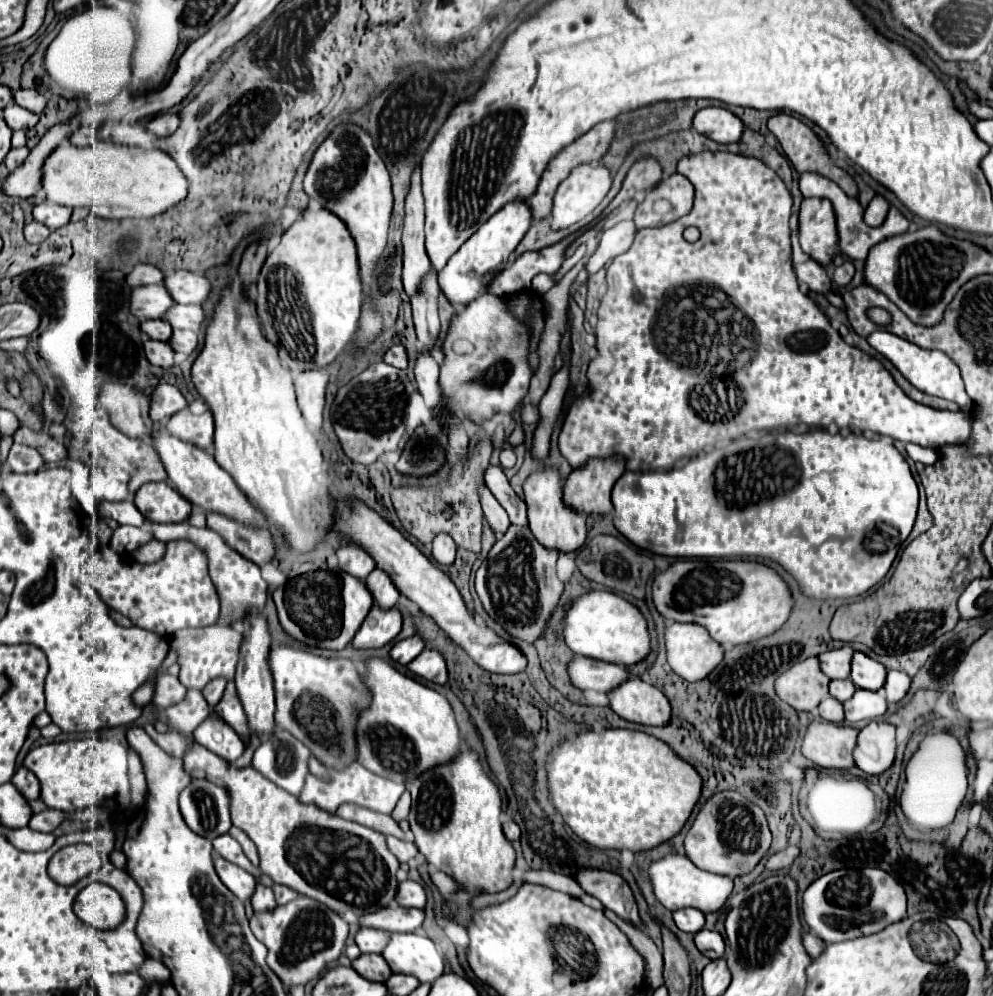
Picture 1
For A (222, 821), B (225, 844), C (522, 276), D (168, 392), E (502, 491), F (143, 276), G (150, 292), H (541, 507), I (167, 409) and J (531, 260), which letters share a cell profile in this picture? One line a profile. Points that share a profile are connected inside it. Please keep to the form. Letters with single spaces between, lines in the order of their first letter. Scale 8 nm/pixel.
A
B
C J
D I
E
F
G
H

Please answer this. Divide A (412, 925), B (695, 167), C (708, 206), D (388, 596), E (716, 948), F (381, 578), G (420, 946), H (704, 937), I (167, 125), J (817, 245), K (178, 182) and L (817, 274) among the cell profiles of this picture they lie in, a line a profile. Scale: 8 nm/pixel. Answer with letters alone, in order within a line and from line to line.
A
B C
D F
E H
G
I
J
K
L

